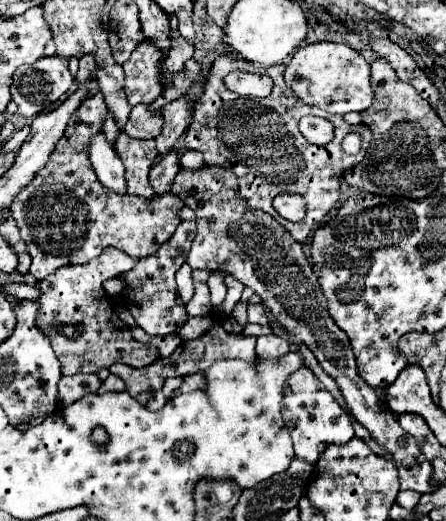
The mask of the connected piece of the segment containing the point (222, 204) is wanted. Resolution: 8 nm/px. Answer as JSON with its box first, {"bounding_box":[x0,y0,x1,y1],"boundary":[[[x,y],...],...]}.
{"bounding_box":[172,165,430,493],"boundary":[[[204,165],[200,169],[182,169],[174,179],[172,191],[196,213],[198,233],[188,253],[188,265],[192,269],[220,269],[234,275],[244,287],[250,287],[258,297],[262,297],[262,303],[266,303],[276,323],[316,355],[322,369],[338,383],[352,415],[370,431],[372,439],[392,455],[400,475],[400,491],[412,489],[430,493],[430,463],[418,463],[420,449],[416,441],[404,433],[398,419],[388,409],[380,407],[374,389],[356,375],[356,359],[348,335],[344,335],[328,315],[324,293],[320,291],[318,277],[314,275],[302,245],[294,241],[272,215],[252,209],[246,199],[240,197],[236,177],[224,167]]]}

